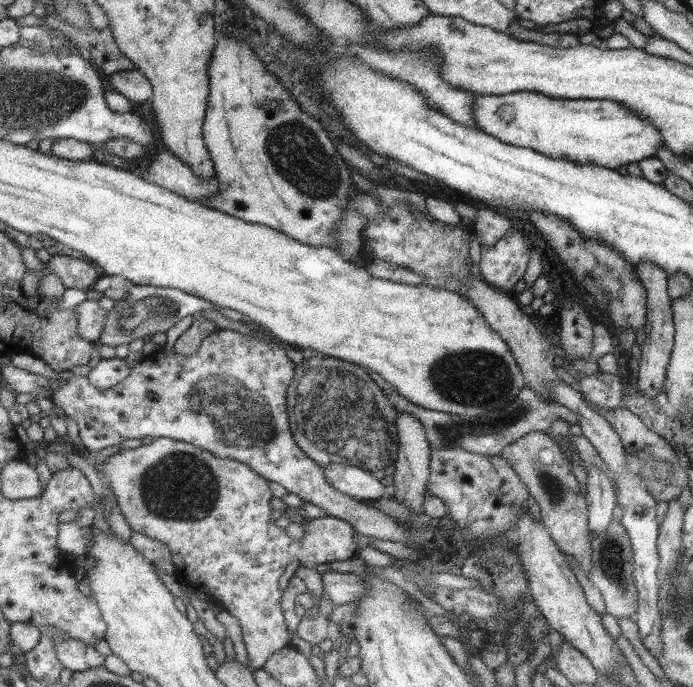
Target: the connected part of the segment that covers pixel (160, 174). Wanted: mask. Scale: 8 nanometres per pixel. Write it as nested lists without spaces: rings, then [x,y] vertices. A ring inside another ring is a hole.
[[[165,150],[153,156],[141,177],[191,201],[209,199],[217,194],[215,174],[203,181],[192,172],[188,164],[184,164]]]

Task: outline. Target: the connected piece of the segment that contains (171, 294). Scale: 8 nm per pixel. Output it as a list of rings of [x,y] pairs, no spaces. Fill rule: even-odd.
[[[133,284],[126,290],[125,297],[114,300],[113,307],[106,312],[98,340],[101,344],[114,348],[119,344],[128,344],[135,338],[143,338],[145,335],[160,340],[163,333],[183,316],[209,309],[214,310],[213,305],[207,300],[185,294],[175,288]]]

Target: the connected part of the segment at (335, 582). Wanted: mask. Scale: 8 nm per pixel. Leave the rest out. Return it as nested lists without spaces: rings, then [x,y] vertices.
[[[323,572],[320,574],[323,592],[334,606],[357,602],[368,594],[368,586],[353,574]]]

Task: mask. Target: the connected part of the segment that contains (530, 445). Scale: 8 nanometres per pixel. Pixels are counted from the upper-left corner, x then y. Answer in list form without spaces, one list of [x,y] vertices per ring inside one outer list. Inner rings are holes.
[[[531,431],[515,442],[507,444],[499,454],[510,463],[515,474],[522,479],[529,494],[534,498],[540,511],[540,521],[545,530],[565,554],[573,556],[584,574],[590,570],[591,540],[587,522],[586,498],[581,496],[579,486],[571,474],[569,464],[555,446],[553,439],[544,431]]]

